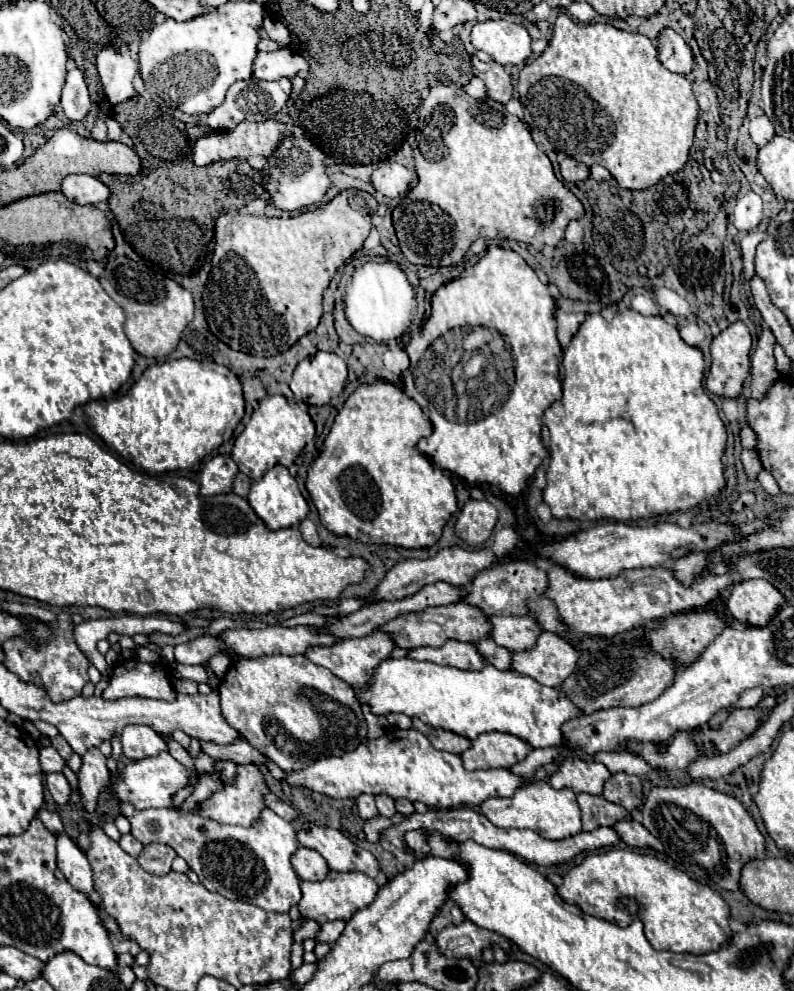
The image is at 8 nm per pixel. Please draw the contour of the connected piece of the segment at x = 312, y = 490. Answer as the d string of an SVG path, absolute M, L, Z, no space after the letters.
M376 380L372 384L360 384L344 402L344 408L336 414L334 424L330 428L330 434L324 440L324 450L320 452L320 456L312 462L312 466L308 468L308 478L306 478L306 490L312 498L312 502L316 504L318 512L320 512L320 522L322 526L326 526L330 532L340 534L340 536L350 536L354 540L360 540L364 544L394 544L394 546L402 546L402 548L428 548L432 544L438 542L438 538L442 536L442 528L446 524L446 520L456 512L456 494L454 494L454 486L450 482L450 478L444 474L444 470L434 468L426 456L422 456L416 448L418 440L428 436L428 432L432 432L432 424L428 420L428 416L422 412L422 408L418 406L418 402L414 402L412 398L408 398L398 386L384 382L384 380Z

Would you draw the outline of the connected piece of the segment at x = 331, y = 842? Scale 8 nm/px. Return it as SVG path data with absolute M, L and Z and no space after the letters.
M304 824L298 832L298 840L302 846L312 848L324 856L330 870L336 872L364 872L370 878L376 878L380 868L378 860L350 838L346 838L340 830L320 828L316 824Z

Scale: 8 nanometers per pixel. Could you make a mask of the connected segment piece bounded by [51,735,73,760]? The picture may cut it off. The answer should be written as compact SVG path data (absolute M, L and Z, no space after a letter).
M61 735L51 739L51 744L64 760L68 760L73 753L72 748Z

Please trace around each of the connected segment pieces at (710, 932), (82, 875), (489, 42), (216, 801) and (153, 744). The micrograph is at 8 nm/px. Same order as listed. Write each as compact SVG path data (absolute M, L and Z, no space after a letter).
M622 848L604 854L590 854L562 876L558 896L582 912L628 926L634 920L644 924L644 934L656 950L704 954L714 952L732 936L728 926L730 910L712 888L688 878L682 870L650 856Z
M66 834L58 836L58 868L74 890L86 896L94 892L92 868L86 860L86 854Z
M484 20L472 28L472 44L476 50L488 52L498 64L520 64L530 54L530 34L522 24L506 20Z
M238 764L236 776L232 782L222 782L222 788L212 792L206 800L196 804L196 810L204 818L212 818L220 824L238 824L244 828L250 828L258 818L260 812L266 808L264 796L270 792L270 788L264 782L264 774L254 764Z
M144 724L122 728L122 754L130 760L142 760L166 752L166 742Z

